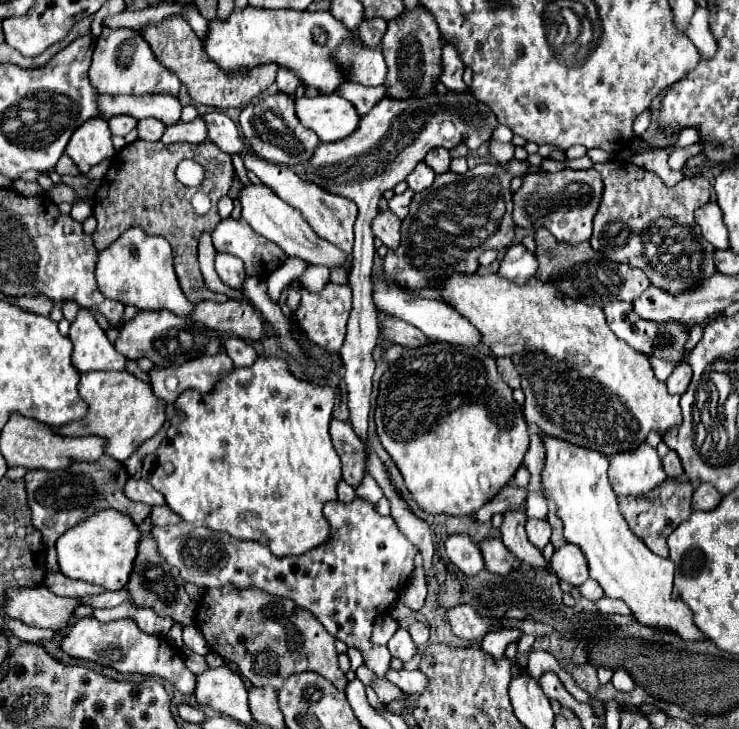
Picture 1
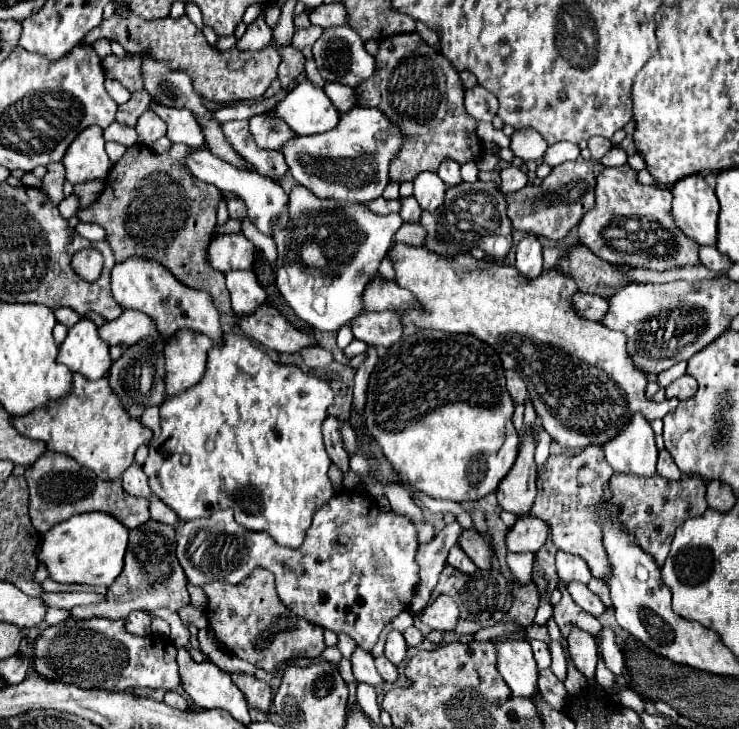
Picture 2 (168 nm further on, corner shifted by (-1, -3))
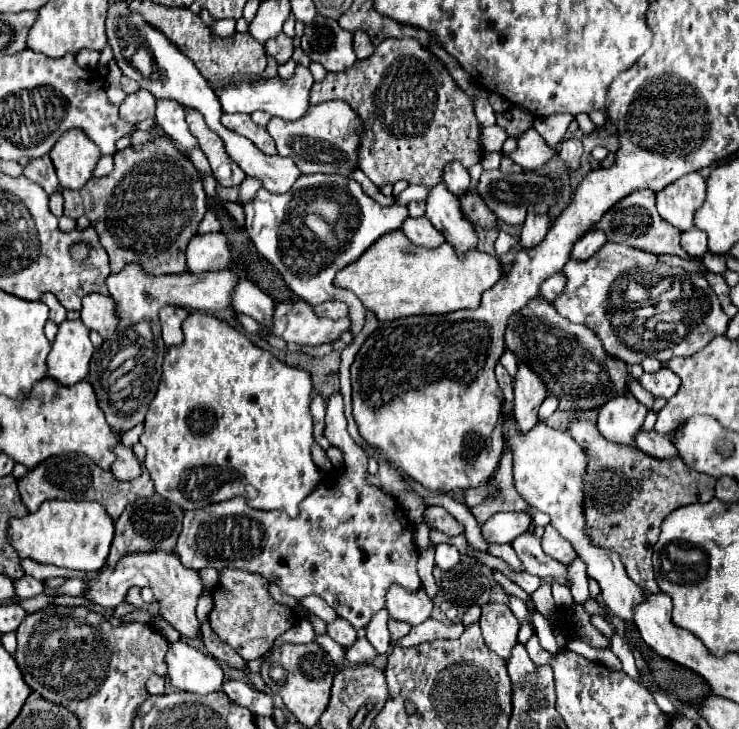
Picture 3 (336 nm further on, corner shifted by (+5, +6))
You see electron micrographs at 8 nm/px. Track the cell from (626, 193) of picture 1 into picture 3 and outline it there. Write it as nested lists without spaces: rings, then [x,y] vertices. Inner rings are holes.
[[[638,190],[628,198],[620,200],[620,204],[612,206],[602,220],[594,226],[594,230],[604,230],[608,234],[608,242],[620,242],[644,250],[652,250],[656,254],[674,254],[680,258],[690,258],[680,246],[680,230],[670,226],[656,212],[656,194],[652,190]]]

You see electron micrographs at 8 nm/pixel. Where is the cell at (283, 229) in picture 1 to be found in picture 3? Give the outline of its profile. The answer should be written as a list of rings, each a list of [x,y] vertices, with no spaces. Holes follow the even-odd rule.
[[[158,98],[156,100],[156,118],[158,118],[160,126],[166,130],[166,134],[170,134],[174,140],[178,140],[180,146],[184,146],[186,150],[192,150],[198,144],[188,130],[184,106],[180,106],[178,102],[168,100],[168,98]]]

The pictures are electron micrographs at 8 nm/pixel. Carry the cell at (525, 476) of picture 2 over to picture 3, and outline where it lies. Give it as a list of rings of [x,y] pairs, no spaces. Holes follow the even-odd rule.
[[[520,360],[514,376],[514,418],[524,432],[538,422],[538,408],[546,396],[546,386],[540,376],[532,370],[532,366]]]

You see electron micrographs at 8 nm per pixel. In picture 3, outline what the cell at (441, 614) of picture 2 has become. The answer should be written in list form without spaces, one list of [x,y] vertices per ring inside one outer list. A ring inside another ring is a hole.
[[[392,584],[386,592],[386,610],[390,618],[408,622],[412,626],[422,624],[432,614],[432,600],[424,588],[408,592],[400,584]]]

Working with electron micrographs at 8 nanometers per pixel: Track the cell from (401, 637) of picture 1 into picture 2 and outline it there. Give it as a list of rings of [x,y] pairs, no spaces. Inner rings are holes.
[[[398,631],[388,633],[388,639],[386,639],[386,659],[392,661],[394,665],[398,665],[400,661],[406,659],[406,653],[408,653],[408,645],[406,645],[402,633],[398,633]]]

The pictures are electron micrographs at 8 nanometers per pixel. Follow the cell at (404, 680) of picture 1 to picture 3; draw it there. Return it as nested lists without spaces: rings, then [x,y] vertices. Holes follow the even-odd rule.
[[[364,636],[356,638],[356,642],[354,642],[352,646],[348,646],[348,648],[344,648],[344,652],[346,652],[346,660],[348,660],[350,664],[372,662],[372,658],[376,656],[376,650],[372,650],[370,642],[368,642]]]

